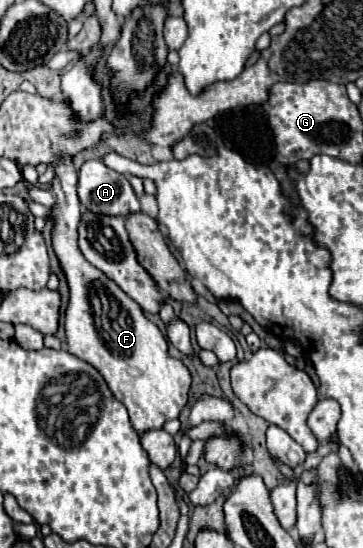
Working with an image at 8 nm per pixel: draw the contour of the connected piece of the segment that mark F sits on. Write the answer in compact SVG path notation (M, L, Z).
M72 158L54 162L52 192L56 204L52 208L52 248L60 260L60 268L70 288L70 300L64 318L66 346L76 358L92 364L106 380L114 398L118 398L128 414L134 432L140 436L146 430L160 430L166 420L180 416L188 402L190 372L178 360L170 358L164 334L154 322L144 316L144 310L102 270L86 262L78 248L80 200L76 194L78 172Z

